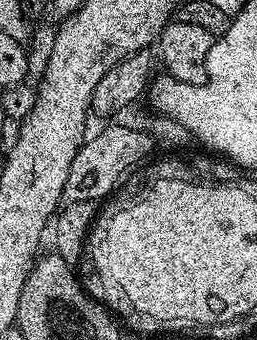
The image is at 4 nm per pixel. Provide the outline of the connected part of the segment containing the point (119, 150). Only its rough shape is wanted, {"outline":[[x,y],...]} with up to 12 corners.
{"outline":[[148,129],[81,143],[64,201],[105,198],[152,151]]}

